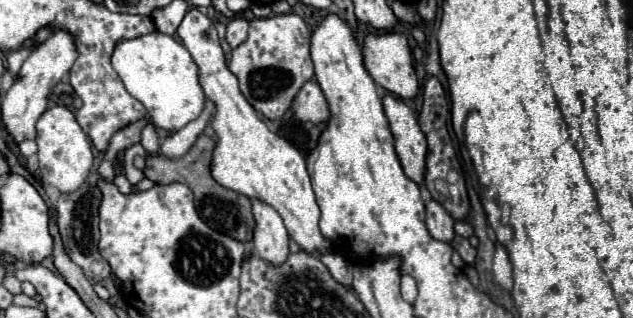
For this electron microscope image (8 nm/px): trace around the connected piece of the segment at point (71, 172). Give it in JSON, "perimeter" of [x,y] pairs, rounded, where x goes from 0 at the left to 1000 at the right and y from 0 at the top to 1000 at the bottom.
{"perimeter":[[[103,333],[77,340],[58,384],[58,459],[62,459],[62,522],[68,566],[87,585],[93,604],[115,604],[125,591],[147,522],[147,478],[137,421],[128,409],[118,358]]]}

